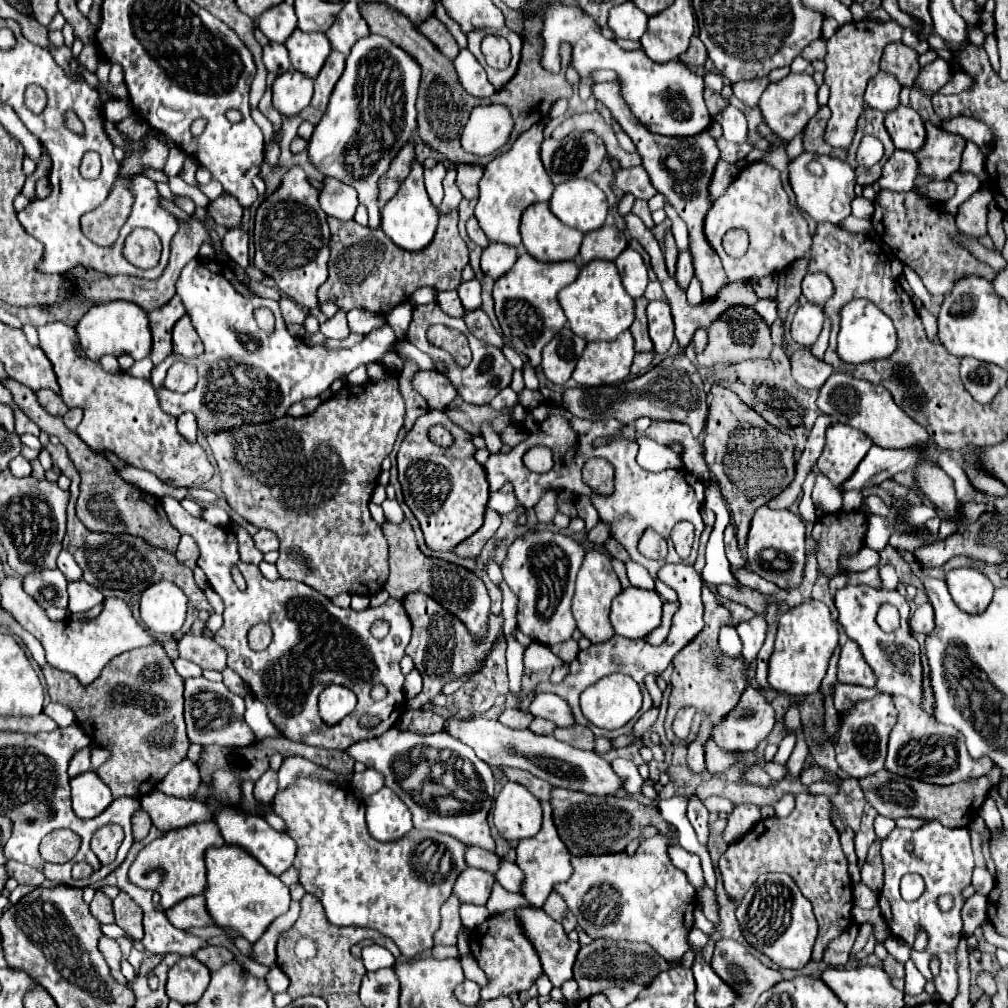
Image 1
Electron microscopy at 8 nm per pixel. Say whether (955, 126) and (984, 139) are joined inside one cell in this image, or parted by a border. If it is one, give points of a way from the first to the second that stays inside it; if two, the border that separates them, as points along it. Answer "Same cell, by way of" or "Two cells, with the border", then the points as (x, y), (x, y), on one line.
Same cell, by way of (970, 124)

